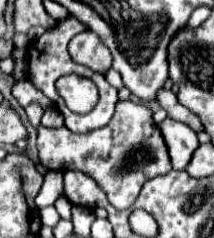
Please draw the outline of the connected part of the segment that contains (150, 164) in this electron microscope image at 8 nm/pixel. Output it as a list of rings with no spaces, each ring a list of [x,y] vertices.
[[[120,101],[110,123],[90,133],[72,133],[66,127],[37,130],[36,146],[40,163],[50,171],[82,169],[92,175],[108,195],[108,201],[116,209],[128,209],[138,197],[142,185],[172,169],[164,139],[152,121],[152,111],[146,105],[134,101]]]

